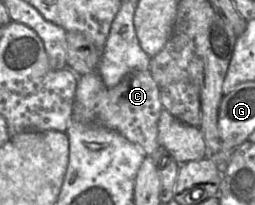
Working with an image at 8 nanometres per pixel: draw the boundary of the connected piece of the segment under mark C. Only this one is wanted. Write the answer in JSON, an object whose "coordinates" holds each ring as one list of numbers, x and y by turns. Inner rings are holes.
{"coordinates":[[150,70,131,72,115,87,107,87,97,71,78,76,72,119,80,123,114,130,138,145,146,156,160,150,158,121,163,110,160,87]]}

